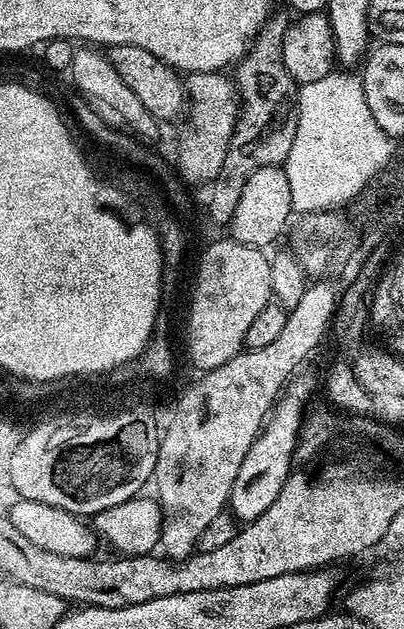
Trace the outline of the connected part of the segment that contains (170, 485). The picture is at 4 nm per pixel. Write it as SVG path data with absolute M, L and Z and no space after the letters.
M310 282L299 305L288 310L283 333L271 345L238 350L231 361L223 361L223 365L204 372L197 377L201 379L184 388L180 414L165 439L160 466L153 478L157 484L155 498L161 505L159 547L164 558L170 561L189 558L197 551L203 529L215 521L220 511L226 510L235 477L239 477L237 465L243 465L247 449L260 436L285 384L300 368L297 366L327 339L338 300L338 288L329 283Z

